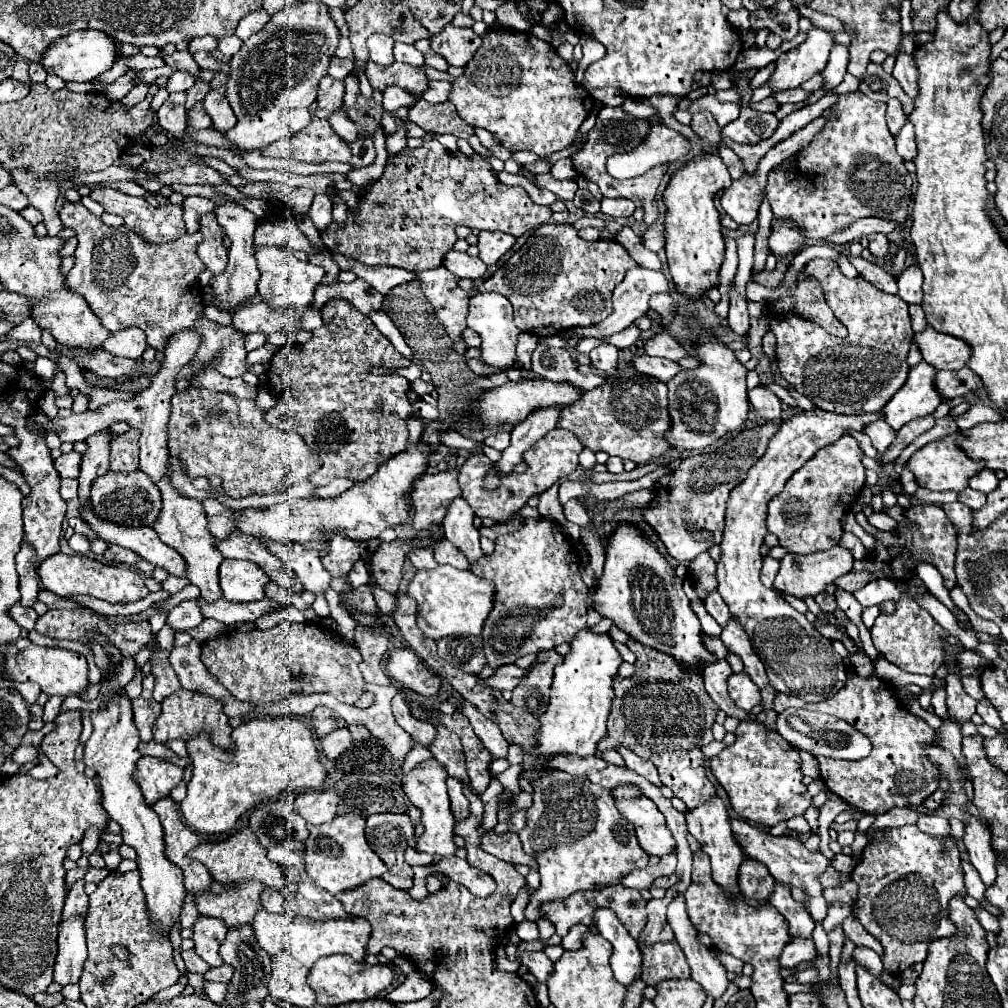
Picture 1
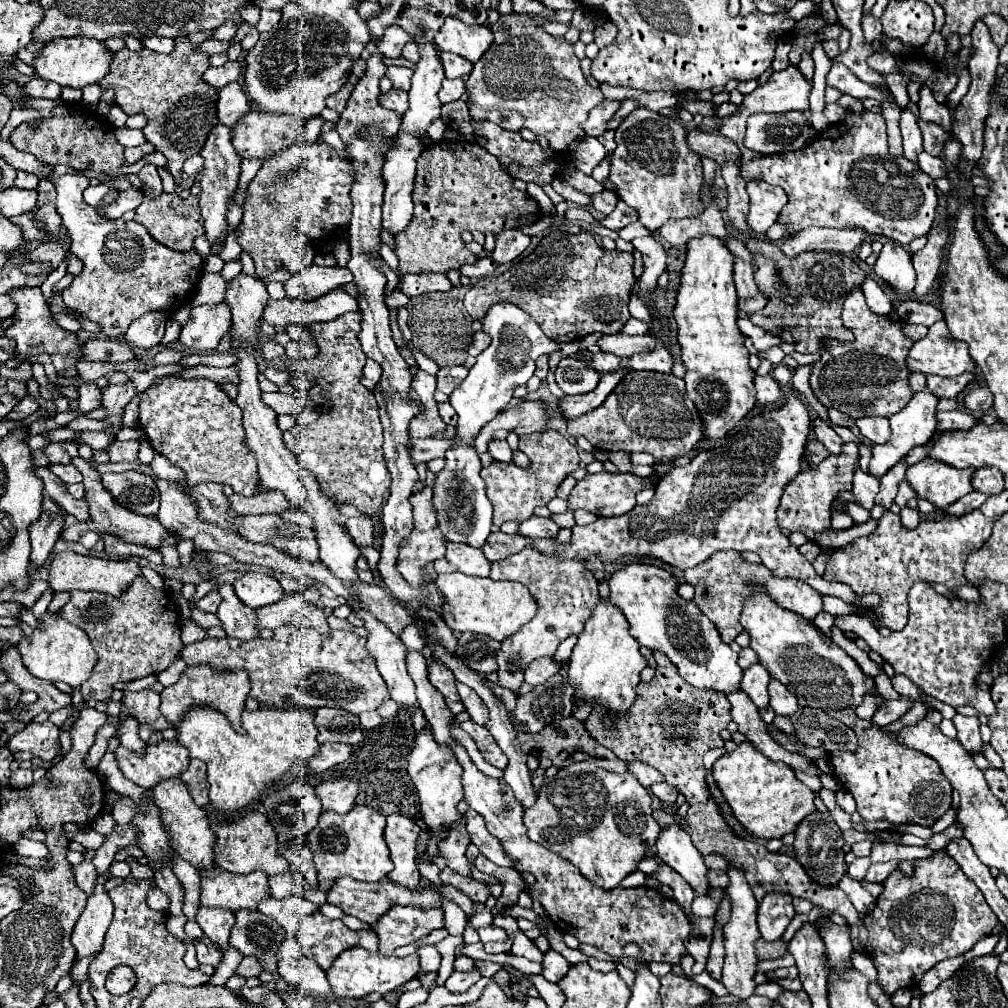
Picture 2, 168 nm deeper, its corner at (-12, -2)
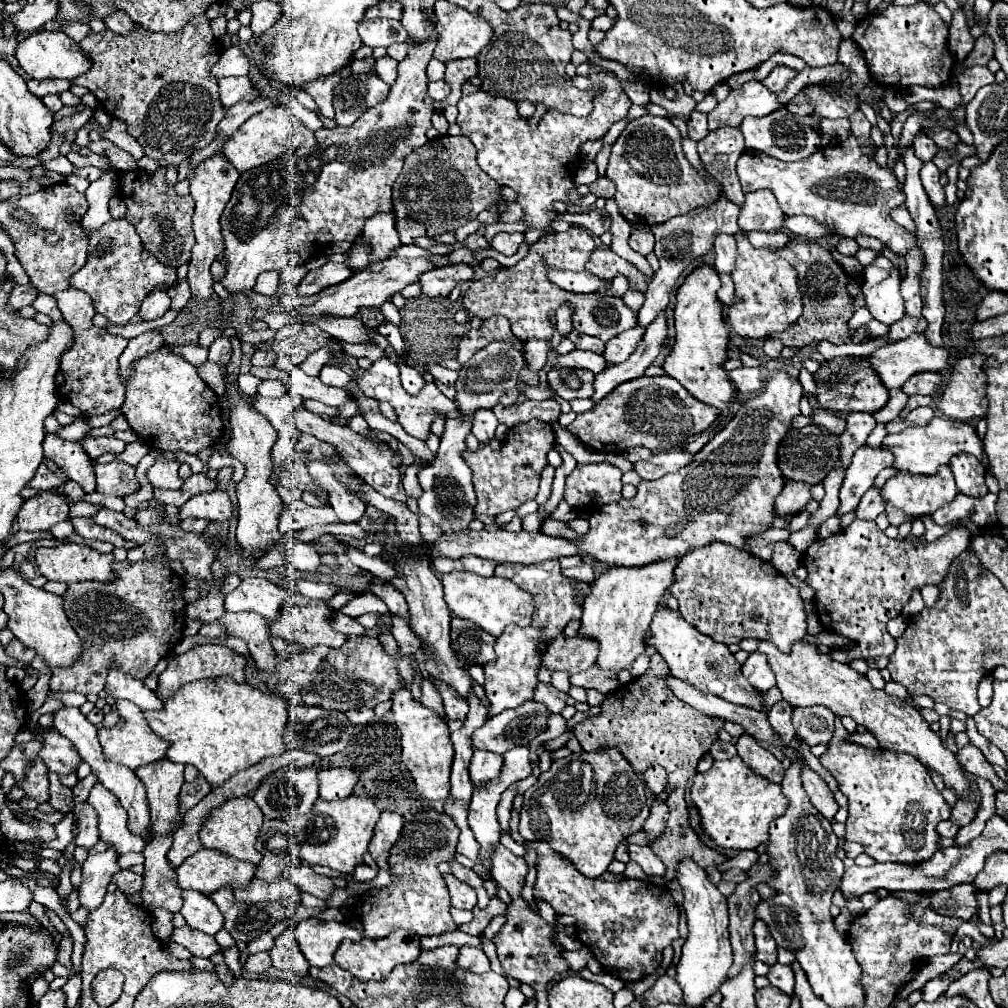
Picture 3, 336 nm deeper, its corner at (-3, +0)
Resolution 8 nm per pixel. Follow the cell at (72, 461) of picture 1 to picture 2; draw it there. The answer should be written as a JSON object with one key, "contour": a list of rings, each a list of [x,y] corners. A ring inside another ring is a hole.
{"contour":[[[69,463],[69,465],[49,465],[49,471],[53,471],[63,483],[81,483],[81,473]]]}

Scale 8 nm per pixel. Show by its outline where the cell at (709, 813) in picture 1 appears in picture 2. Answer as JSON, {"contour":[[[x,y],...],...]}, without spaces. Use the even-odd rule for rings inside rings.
{"contour":[[[735,867],[727,869],[727,875],[731,879],[729,887],[725,889],[731,897],[731,919],[729,923],[723,927],[723,935],[725,935],[725,965],[723,965],[723,985],[727,987],[729,995],[735,995],[739,999],[747,999],[749,995],[755,993],[755,973],[757,973],[757,951],[755,951],[755,943],[761,937],[759,929],[757,929],[757,901],[753,897],[751,887],[745,883],[745,875],[741,875],[741,871],[737,871]]]}

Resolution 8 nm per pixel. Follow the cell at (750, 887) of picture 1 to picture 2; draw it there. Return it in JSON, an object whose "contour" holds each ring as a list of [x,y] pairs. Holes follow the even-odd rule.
{"contour":[[[769,893],[763,897],[757,909],[757,923],[765,941],[777,941],[785,933],[787,925],[795,917],[791,897],[785,893]]]}

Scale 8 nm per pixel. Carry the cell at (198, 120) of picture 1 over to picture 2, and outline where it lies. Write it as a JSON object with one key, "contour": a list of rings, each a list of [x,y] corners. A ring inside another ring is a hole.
{"contour":[[[233,81],[229,85],[225,85],[219,91],[219,101],[217,101],[217,115],[219,121],[225,125],[235,125],[243,115],[247,115],[251,111],[251,105],[247,101],[247,95],[243,91],[243,87]]]}

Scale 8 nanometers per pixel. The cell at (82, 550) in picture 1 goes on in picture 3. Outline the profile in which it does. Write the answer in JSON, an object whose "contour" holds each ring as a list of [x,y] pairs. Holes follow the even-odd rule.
{"contour":[[[66,519],[54,527],[50,527],[50,533],[56,537],[56,539],[68,539],[74,535],[74,527],[72,527],[72,521]]]}

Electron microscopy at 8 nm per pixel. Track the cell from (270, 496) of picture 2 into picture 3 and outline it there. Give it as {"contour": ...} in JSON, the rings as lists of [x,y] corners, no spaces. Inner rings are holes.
{"contour":[[[290,501],[282,509],[290,513],[300,527],[341,523],[331,507],[308,507],[304,501]]]}

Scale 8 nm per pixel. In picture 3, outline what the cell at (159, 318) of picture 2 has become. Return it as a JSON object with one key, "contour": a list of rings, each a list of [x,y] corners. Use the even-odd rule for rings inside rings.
{"contour":[[[154,289],[154,293],[150,293],[140,307],[140,317],[142,321],[152,321],[152,319],[160,319],[166,311],[170,309],[170,297],[164,289]]]}

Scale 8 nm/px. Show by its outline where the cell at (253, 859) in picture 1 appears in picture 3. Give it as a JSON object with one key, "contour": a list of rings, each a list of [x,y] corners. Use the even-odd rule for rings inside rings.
{"contour":[[[240,797],[240,799],[230,799],[222,807],[212,811],[212,817],[204,821],[204,827],[200,829],[200,841],[202,847],[220,851],[224,855],[232,855],[240,861],[248,861],[258,865],[262,861],[262,855],[256,851],[256,837],[260,831],[260,825],[264,821],[264,815],[260,807],[250,799],[250,797]]]}

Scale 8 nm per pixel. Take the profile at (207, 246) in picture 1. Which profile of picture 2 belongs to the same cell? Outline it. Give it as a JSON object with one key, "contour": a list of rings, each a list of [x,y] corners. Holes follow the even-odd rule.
{"contour":[[[217,125],[211,133],[209,139],[201,151],[203,157],[203,171],[201,171],[201,215],[205,219],[205,237],[211,243],[211,253],[217,255],[221,251],[223,245],[217,245],[219,237],[225,237],[229,233],[227,229],[227,221],[225,221],[225,213],[227,213],[227,199],[235,193],[237,183],[239,183],[239,175],[241,175],[241,157],[235,153],[235,147],[231,143],[231,133],[233,127],[227,125]]]}

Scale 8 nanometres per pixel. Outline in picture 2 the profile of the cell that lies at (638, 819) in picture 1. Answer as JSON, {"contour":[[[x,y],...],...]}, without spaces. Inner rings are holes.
{"contour":[[[671,825],[667,831],[661,831],[655,845],[659,849],[657,857],[669,867],[673,867],[691,885],[695,895],[701,897],[709,893],[709,869],[705,867],[701,853],[693,847],[689,835],[685,835],[679,825]]]}

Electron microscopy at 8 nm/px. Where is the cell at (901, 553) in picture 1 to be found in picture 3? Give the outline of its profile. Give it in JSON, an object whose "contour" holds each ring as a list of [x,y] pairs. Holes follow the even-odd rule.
{"contour":[[[854,519],[846,531],[828,539],[816,539],[802,555],[802,565],[808,569],[806,583],[816,591],[820,625],[854,641],[850,649],[832,647],[832,659],[850,663],[852,659],[892,655],[896,639],[886,629],[888,619],[900,615],[902,607],[910,601],[914,587],[926,583],[940,585],[948,575],[950,563],[968,549],[968,543],[970,529],[964,525],[956,525],[940,539],[928,543],[926,539],[916,539],[912,535],[904,541],[890,539],[874,521],[860,519]]]}

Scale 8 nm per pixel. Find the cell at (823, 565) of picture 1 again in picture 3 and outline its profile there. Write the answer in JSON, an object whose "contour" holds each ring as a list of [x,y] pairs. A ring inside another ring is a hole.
{"contour":[[[720,543],[694,549],[692,553],[680,559],[680,565],[676,565],[676,583],[672,583],[670,593],[678,599],[680,613],[688,623],[700,629],[700,633],[724,645],[740,643],[746,637],[754,639],[768,637],[780,651],[788,653],[794,641],[808,635],[804,601],[798,595],[798,591],[788,583],[788,579],[782,573],[776,573],[776,569],[772,569],[768,561],[754,557],[744,549],[732,549],[730,545],[720,545]]]}

